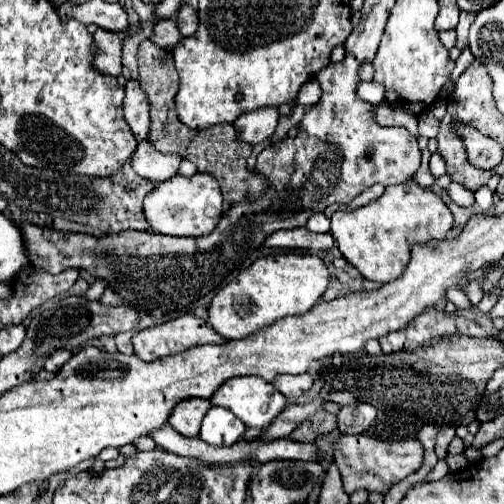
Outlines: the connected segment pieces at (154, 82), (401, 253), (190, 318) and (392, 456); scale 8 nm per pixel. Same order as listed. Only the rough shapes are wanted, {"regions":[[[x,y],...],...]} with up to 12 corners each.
{"regions":[[[137,51],[151,103],[149,141],[213,175],[223,199],[269,191],[247,169],[253,146],[233,125],[193,131],[177,119],[171,51]],[[413,177],[331,235],[369,281],[399,277],[409,249],[445,239],[453,215]],[[197,315],[133,335],[135,355],[153,361],[225,339]],[[343,435],[335,445],[347,495],[385,495],[423,465],[417,439]]]}

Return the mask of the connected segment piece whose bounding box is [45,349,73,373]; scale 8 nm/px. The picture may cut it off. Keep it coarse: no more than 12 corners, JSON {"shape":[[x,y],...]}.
{"shape":[[67,349],[51,353],[45,369],[57,373],[73,353]]}

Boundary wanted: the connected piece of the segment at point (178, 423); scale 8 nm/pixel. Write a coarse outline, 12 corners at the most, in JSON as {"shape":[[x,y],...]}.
{"shape":[[185,399],[169,425],[183,437],[197,437],[209,399]]}

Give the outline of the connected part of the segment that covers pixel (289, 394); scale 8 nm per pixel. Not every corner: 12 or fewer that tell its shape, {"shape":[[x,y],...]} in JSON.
{"shape":[[309,373],[281,375],[273,381],[289,401],[313,385]]}

